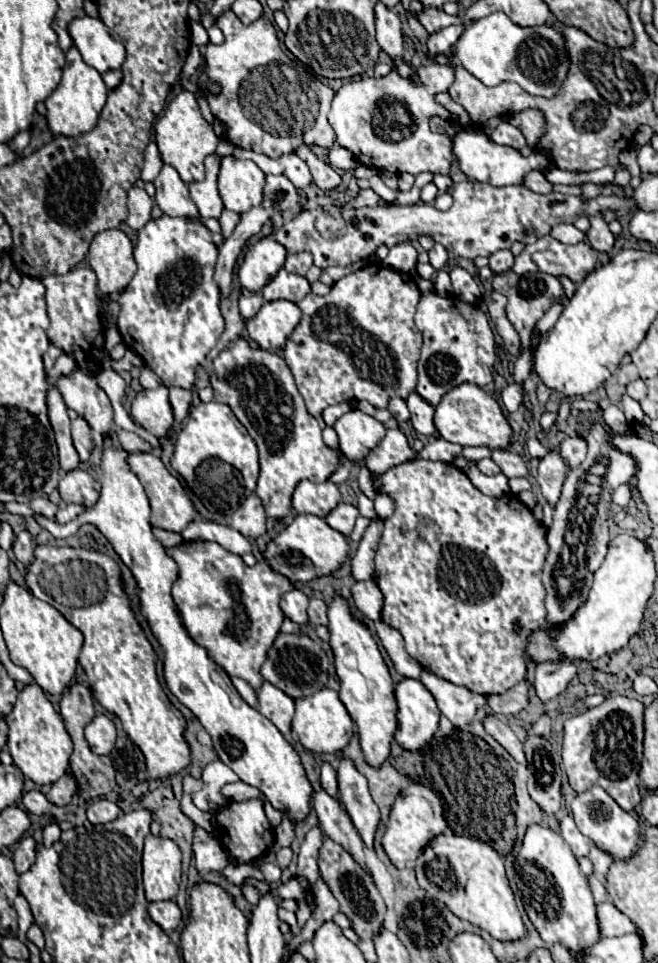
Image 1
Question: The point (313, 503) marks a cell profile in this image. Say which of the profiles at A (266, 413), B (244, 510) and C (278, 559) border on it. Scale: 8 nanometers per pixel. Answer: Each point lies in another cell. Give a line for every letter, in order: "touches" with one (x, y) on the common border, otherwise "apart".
A: touches (299, 482)
B: apart
C: touches (311, 514)

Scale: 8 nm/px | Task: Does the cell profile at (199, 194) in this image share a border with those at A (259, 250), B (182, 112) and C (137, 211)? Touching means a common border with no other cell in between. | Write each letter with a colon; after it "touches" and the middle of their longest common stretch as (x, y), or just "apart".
A: apart
B: touches (205, 170)
C: apart

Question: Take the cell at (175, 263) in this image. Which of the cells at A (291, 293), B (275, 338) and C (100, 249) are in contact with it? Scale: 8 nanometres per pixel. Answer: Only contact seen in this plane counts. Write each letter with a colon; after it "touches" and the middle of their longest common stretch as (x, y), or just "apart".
A: apart
B: apart
C: touches (136, 268)

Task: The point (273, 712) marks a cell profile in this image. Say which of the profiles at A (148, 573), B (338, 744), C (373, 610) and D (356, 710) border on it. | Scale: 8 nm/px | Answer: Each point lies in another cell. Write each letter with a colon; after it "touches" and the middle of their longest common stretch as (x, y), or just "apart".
A: touches (273, 723)
B: touches (292, 719)
C: apart
D: apart

